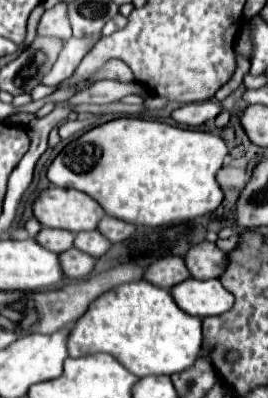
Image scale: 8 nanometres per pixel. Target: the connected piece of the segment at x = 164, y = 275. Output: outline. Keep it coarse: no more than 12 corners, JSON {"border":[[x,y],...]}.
{"border":[[163,257],[145,269],[143,279],[171,289],[189,279],[183,257]]}

